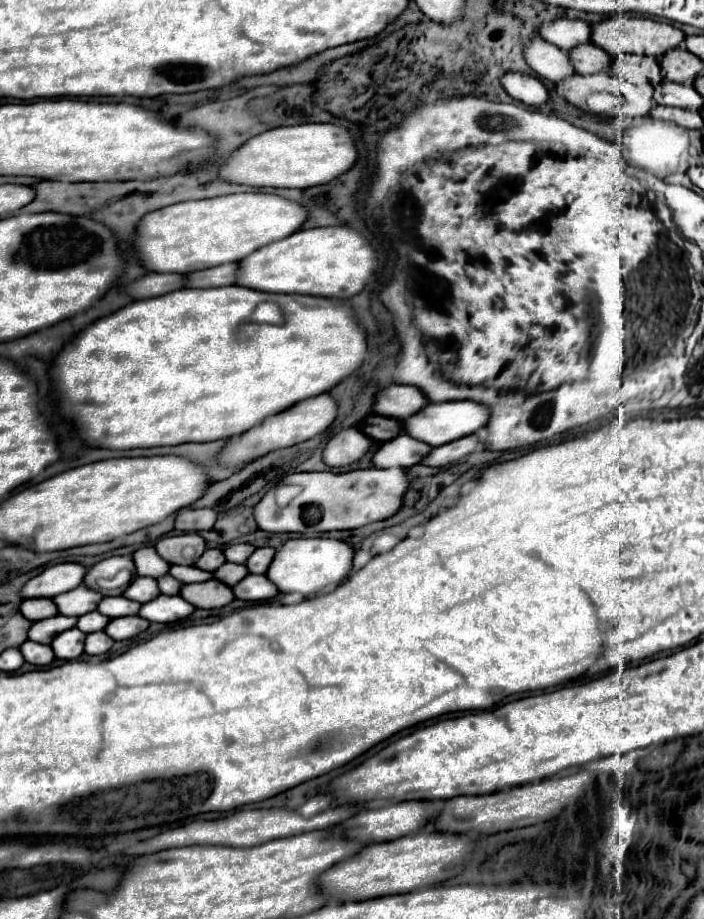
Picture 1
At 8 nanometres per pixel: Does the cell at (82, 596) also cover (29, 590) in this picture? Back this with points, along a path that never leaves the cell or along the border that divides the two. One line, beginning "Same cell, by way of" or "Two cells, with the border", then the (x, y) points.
Two cells, with the border (53, 599), (57, 597), (57, 595), (61, 595), (61, 593), (66, 593), (67, 591), (72, 591), (73, 589), (79, 587), (79, 585), (83, 584)

